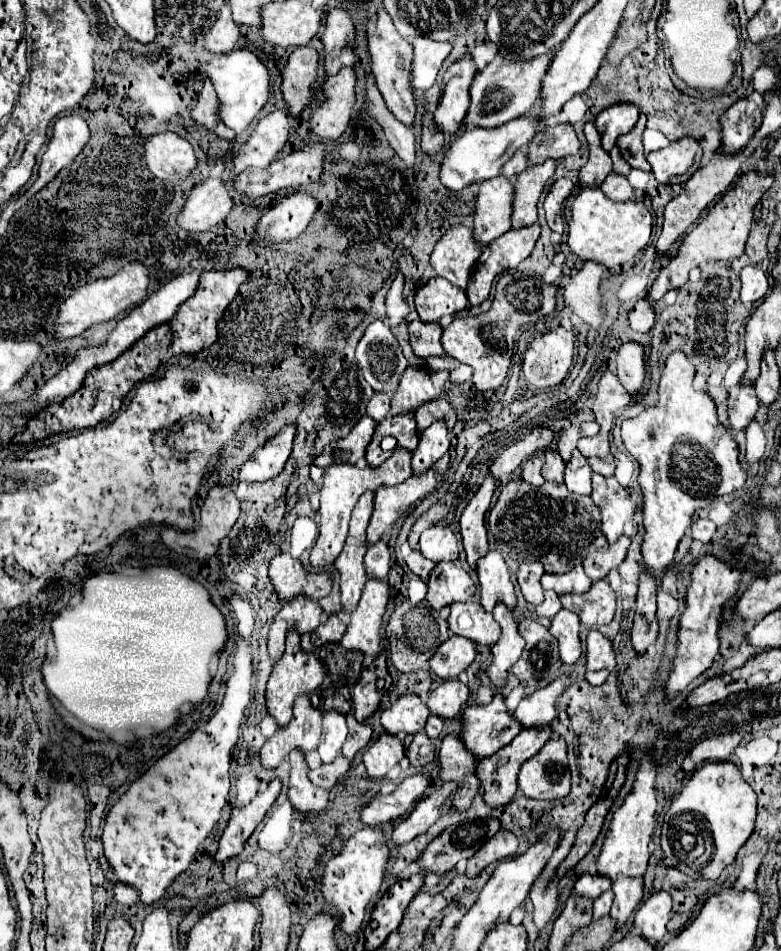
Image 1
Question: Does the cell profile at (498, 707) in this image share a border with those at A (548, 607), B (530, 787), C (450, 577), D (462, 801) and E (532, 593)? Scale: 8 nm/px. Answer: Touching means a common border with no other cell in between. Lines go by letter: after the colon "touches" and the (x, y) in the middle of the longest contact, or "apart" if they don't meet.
A: apart
B: apart
C: apart
D: touches (467, 749)
E: apart

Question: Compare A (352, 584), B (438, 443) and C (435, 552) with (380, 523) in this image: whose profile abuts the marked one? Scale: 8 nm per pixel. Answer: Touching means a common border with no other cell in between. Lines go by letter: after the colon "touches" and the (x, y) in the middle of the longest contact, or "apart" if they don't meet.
A: touches (370, 518)
B: touches (423, 471)
C: apart

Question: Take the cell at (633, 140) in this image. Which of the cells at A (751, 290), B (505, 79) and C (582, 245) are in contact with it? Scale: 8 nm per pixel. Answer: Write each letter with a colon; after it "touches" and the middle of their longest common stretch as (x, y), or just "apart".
A: apart
B: apart
C: apart

